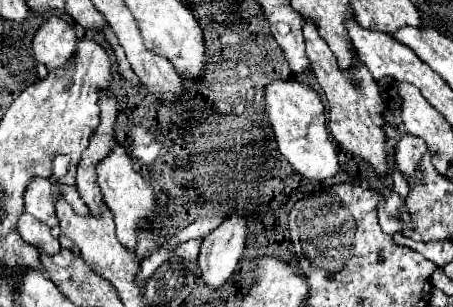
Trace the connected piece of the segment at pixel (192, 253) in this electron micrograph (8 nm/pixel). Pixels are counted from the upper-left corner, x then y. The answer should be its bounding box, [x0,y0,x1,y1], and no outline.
[176,237,202,263]

